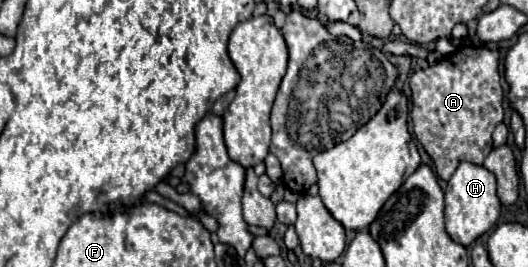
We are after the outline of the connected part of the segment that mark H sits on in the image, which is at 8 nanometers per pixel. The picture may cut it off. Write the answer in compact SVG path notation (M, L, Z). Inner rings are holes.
M460 163L454 175L446 185L446 231L448 235L464 245L470 247L480 235L490 231L500 217L502 203L496 193L496 177L482 165L474 163Z

